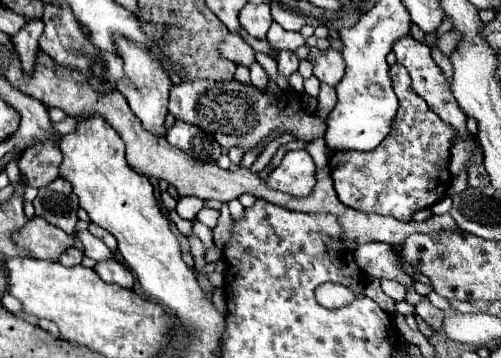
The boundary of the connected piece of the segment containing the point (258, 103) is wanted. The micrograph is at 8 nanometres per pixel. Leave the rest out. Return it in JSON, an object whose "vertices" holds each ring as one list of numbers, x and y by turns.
{"vertices":[[188,81,178,83,170,89,168,111,184,123,192,123,206,131,218,135,222,149,242,147,246,151,258,147,258,143,270,135,274,129,282,127,286,133,296,135,302,141,314,141,326,131,324,121,318,115,308,115,302,109,300,99,290,93,284,93,280,99,268,97,264,91,258,91,254,85,246,87,244,83,210,83,210,81]]}

